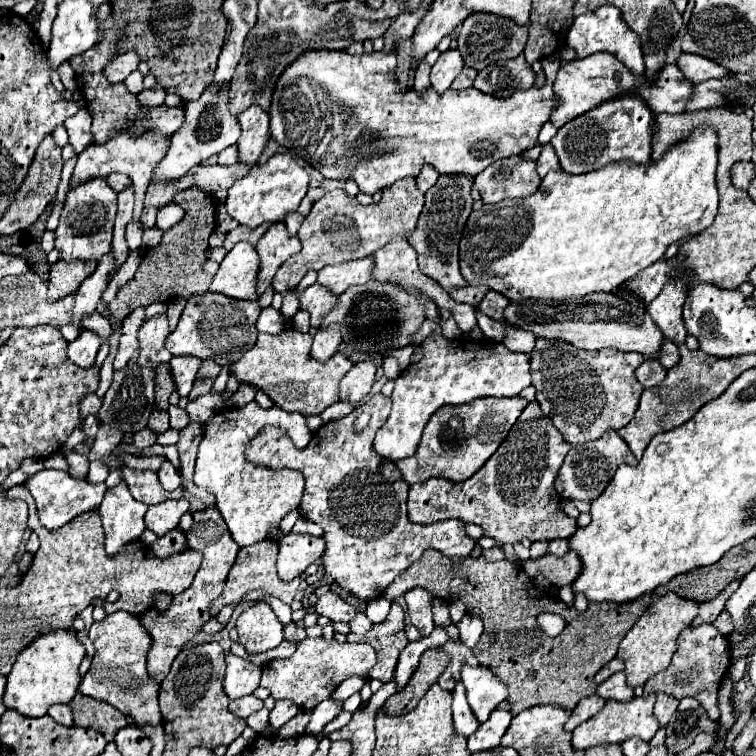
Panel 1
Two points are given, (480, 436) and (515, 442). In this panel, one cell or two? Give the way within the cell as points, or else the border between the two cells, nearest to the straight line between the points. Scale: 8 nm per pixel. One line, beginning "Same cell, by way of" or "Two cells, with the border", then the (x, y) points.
Two cells, with the border (473, 475), (500, 448), (503, 440), (507, 438), (523, 410), (529, 405)

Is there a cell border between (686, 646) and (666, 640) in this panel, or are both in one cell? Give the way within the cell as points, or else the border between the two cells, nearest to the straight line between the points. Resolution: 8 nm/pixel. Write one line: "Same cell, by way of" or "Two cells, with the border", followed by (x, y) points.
Two cells, with the border (644, 687), (655, 674), (669, 667), (673, 654), (677, 651), (677, 640), (681, 632), (691, 626)

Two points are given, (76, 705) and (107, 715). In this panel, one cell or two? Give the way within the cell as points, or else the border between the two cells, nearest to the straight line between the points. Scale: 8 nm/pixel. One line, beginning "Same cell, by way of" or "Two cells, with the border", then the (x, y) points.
Same cell, by way of (106, 713)

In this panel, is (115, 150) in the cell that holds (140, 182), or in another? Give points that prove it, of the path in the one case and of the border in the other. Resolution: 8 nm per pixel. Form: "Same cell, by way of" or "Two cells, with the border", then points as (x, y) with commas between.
Same cell, by way of (137, 164)

